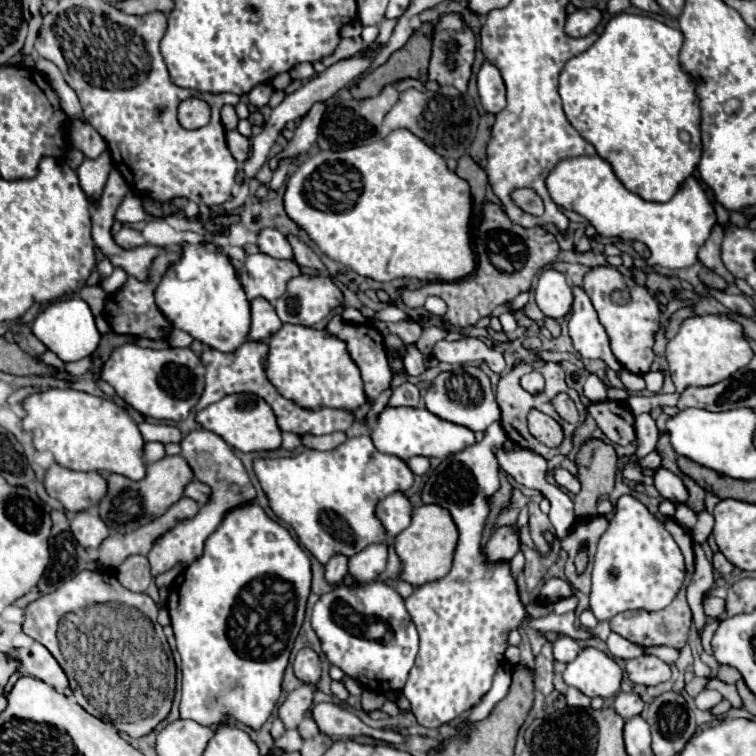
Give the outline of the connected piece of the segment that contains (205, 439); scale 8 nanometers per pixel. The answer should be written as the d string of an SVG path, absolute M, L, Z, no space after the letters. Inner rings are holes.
M206 429L190 431L184 437L184 441L180 443L180 447L182 447L182 457L188 461L194 475L200 481L204 481L206 485L212 487L212 497L206 505L202 505L200 513L194 519L178 523L172 531L168 531L164 537L160 537L154 543L152 551L148 553L148 561L150 561L154 577L164 573L164 571L170 571L178 561L182 561L184 565L192 563L202 553L206 537L218 527L218 523L222 521L226 511L240 505L242 501L248 501L248 499L256 497L254 487L250 485L250 479L248 479L248 473L246 473L242 461L234 455L234 449L222 437L218 437L216 433L206 431Z

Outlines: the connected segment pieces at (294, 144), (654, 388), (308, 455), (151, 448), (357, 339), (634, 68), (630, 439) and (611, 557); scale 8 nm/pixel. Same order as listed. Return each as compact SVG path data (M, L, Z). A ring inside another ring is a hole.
M324 103L312 105L312 109L300 119L300 123L298 123L298 127L294 131L294 139L286 145L286 149L278 157L270 159L270 167L272 169L276 169L278 159L282 159L282 157L300 157L300 155L304 155L310 149L310 145L316 141L318 125L320 125L320 119L322 119L324 111L326 111Z
M650 371L650 373L644 375L644 381L646 381L646 389L648 389L650 393L660 393L664 375L662 375L662 371Z
M368 435L352 437L332 451L304 449L296 457L258 459L254 473L270 501L270 509L288 523L300 543L326 565L336 553L354 557L360 549L386 541L384 525L376 517L376 505L396 493L408 491L414 485L414 473L408 465L380 453Z
M146 443L144 445L144 461L146 463L160 461L160 457L166 457L166 449L162 443Z
M334 315L326 323L324 331L328 335L340 337L340 341L346 343L352 361L356 361L360 369L360 377L368 401L376 399L382 391L390 387L390 367L386 363L386 353L384 349L378 349L374 345L376 341L372 339L372 325L368 323L354 325L344 321L342 315Z
M620 13L616 17L612 17L608 23L606 23L606 29L604 33L600 35L600 39L584 53L572 57L562 73L560 73L560 97L562 97L562 103L564 103L564 113L568 117L568 121L572 123L572 127L588 141L594 145L596 153L608 161L616 173L616 177L622 181L622 185L640 195L642 199L646 201L656 201L656 203L664 203L664 201L670 201L674 195L676 195L676 189L680 189L680 185L694 173L694 169L698 167L700 163L700 153L702 153L702 145L700 145L700 99L696 95L696 85L698 81L694 81L694 77L690 73L686 73L680 63L678 63L678 53L680 53L680 47L684 43L684 37L680 33L680 29L674 29L674 27L668 27L666 23L654 19L654 17L648 17L648 15L628 15L628 13Z
M600 401L582 405L582 415L590 413L592 419L598 423L602 433L614 445L630 445L636 441L636 427L634 415L626 403L620 401Z
M622 495L616 503L616 513L600 537L594 569L592 569L592 591L590 591L590 611L596 615L598 621L612 619L618 613L630 611L630 609L644 609L644 611L660 611L668 607L676 593L682 587L686 569L684 569L684 557L672 539L672 535L664 529L664 523L648 511L644 503L640 503L632 495Z

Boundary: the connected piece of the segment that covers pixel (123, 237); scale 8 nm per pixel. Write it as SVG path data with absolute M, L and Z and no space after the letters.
M122 227L116 235L114 235L114 241L122 247L122 249L134 249L134 247L140 247L146 243L146 239L142 237L140 231L132 229L132 227Z

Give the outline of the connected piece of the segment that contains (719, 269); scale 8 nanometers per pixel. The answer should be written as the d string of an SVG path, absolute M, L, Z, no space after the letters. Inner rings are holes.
M716 225L712 229L710 239L700 249L700 261L702 261L702 265L706 265L708 269L712 269L714 273L718 273L722 279L726 279L731 284L735 282L735 277L732 277L732 273L722 263L722 239L724 239L724 229L720 225Z

